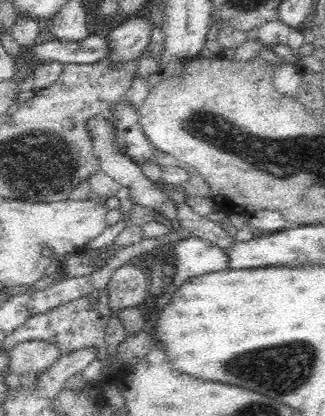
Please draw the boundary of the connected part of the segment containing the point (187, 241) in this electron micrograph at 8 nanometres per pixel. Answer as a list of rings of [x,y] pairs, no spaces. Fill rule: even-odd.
[[[176,235],[171,238],[170,245],[178,259],[176,273],[171,278],[176,285],[195,276],[228,269],[228,255],[224,250],[201,238]]]

